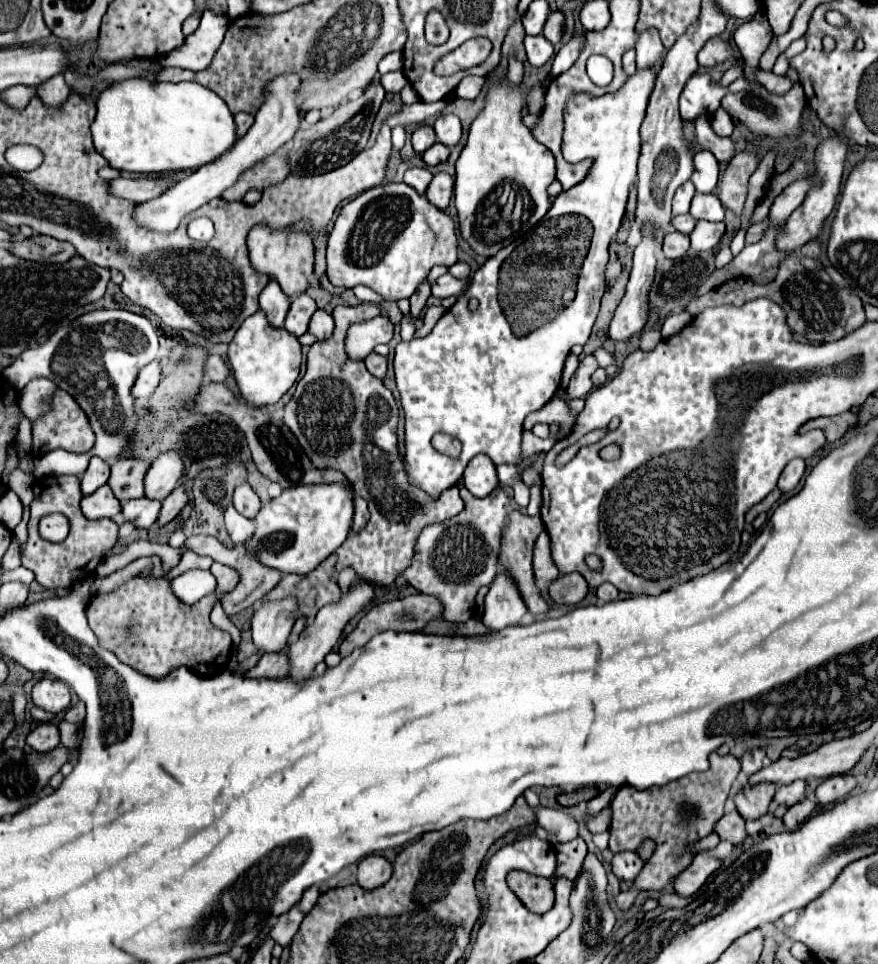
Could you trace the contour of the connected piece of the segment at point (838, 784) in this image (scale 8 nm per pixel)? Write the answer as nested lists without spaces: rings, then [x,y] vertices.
[[[838,775],[832,779],[826,779],[818,789],[816,789],[816,803],[818,805],[828,805],[828,803],[838,803],[844,799],[856,785],[856,777],[850,775]]]

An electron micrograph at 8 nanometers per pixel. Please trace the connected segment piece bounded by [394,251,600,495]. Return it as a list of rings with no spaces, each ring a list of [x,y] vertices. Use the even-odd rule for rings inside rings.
[[[496,253],[494,257],[490,257],[472,277],[472,285],[468,287],[468,291],[464,295],[458,297],[458,301],[454,303],[452,309],[448,309],[444,313],[444,317],[436,323],[436,327],[432,329],[432,333],[424,339],[412,339],[408,343],[398,343],[396,347],[396,355],[394,355],[394,371],[396,371],[396,383],[398,383],[398,389],[400,389],[400,397],[402,397],[402,409],[404,409],[404,415],[406,415],[406,467],[408,467],[408,477],[412,479],[412,483],[416,487],[420,487],[422,491],[426,491],[428,495],[440,495],[440,491],[456,485],[464,473],[464,467],[468,465],[468,461],[478,455],[478,453],[484,453],[488,455],[494,465],[502,465],[502,463],[512,463],[512,465],[518,465],[520,463],[520,457],[522,457],[522,449],[520,449],[520,441],[522,441],[522,421],[528,413],[544,407],[552,397],[554,393],[558,391],[560,387],[560,377],[562,377],[562,369],[564,369],[564,361],[572,349],[572,345],[586,345],[588,337],[590,337],[590,331],[592,331],[592,325],[596,321],[596,315],[598,315],[598,309],[600,307],[592,307],[592,311],[564,311],[564,315],[556,315],[556,319],[552,319],[552,323],[548,323],[548,327],[540,327],[540,331],[532,331],[532,335],[512,335],[512,329],[508,327],[508,323],[504,323],[504,315],[500,315],[500,303],[496,303],[496,271],[500,271],[500,263],[504,261],[504,253]],[[470,299],[478,299],[478,309],[476,311],[470,311],[468,309],[468,301]],[[434,433],[448,433],[452,435],[454,439],[458,439],[462,443],[462,455],[458,459],[450,459],[446,455],[440,455],[432,445],[430,445],[430,439]]]

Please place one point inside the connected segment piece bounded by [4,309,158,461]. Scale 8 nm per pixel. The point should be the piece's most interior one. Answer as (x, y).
(96, 358)

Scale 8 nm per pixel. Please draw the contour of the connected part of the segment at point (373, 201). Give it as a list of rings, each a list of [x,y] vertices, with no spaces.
[[[384,183],[360,193],[340,209],[328,237],[326,275],[336,287],[366,285],[386,301],[410,297],[434,265],[458,263],[454,219],[406,183]]]

